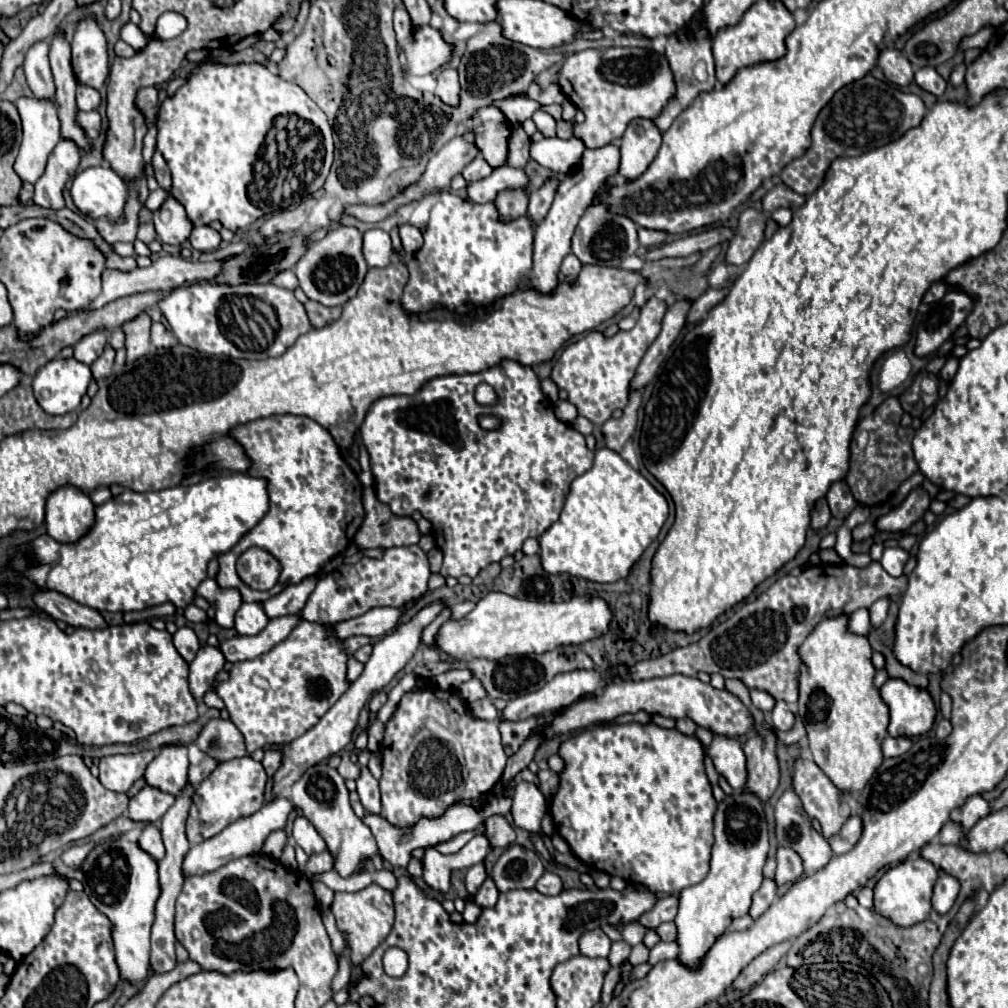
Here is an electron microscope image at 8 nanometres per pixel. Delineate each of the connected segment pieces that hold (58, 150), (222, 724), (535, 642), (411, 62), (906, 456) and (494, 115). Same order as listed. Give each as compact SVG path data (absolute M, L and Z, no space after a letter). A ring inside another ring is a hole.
M61 140L49 156L45 174L35 182L33 202L41 208L61 210L65 208L63 190L67 182L75 176L79 166L79 148L69 140Z
M211 718L193 744L217 762L225 762L247 754L243 734L233 722L223 718Z
M489 592L481 598L473 612L463 620L447 620L435 636L435 644L451 658L487 658L501 660L503 656L521 654L545 654L557 646L583 644L587 640L605 636L613 612L609 604L599 596L575 596L567 602L537 602L521 600L503 592Z
M403 6L395 10L393 20L397 34L397 50L405 56L405 76L431 74L451 60L451 46L443 42L437 28L413 26ZM423 36L427 36L427 42L421 42Z
M891 396L859 422L859 430L861 432L865 430L869 434L869 440L865 448L859 448L855 442L851 444L849 472L845 478L859 504L865 506L881 504L881 480L883 480L883 502L887 502L887 498L899 488L899 484L917 472L917 464L911 450L911 440L915 436L915 430L903 428L901 416L903 416L903 408L899 400Z
M495 106L483 108L471 116L467 126L475 128L475 134L479 136L479 150L483 152L485 160L493 168L503 166L507 158L507 140L511 134L503 112Z

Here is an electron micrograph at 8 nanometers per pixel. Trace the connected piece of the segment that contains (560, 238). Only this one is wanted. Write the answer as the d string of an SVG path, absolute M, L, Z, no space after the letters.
M609 142L599 148L585 148L579 166L565 176L565 180L559 186L559 192L553 200L553 206L549 214L537 224L535 228L535 246L533 246L533 270L527 276L529 288L541 292L541 294L551 294L557 284L559 284L559 266L563 258L571 252L571 236L575 232L575 226L579 218L585 214L587 206L591 204L593 196L597 190L603 186L603 182L609 176L619 174L619 146Z

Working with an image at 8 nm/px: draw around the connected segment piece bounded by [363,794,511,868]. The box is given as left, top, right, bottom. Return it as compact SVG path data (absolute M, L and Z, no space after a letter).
M489 794L489 804L481 812L475 810L473 806L469 806L469 804L455 804L441 818L435 818L435 820L423 818L423 820L419 820L419 824L415 824L415 828L407 828L407 830L395 828L393 824L387 824L387 820L383 820L381 816L367 816L365 814L363 822L371 828L371 832L375 836L375 842L377 842L377 848L379 848L379 854L383 856L383 860L389 862L389 864L393 864L393 866L407 868L407 864L411 860L411 852L415 848L431 848L437 842L449 840L449 838L453 838L459 832L475 830L479 824L483 824L487 820L487 816L491 816L491 812L503 812L503 814L507 814L509 810L511 810L511 800L509 798L497 798L495 794Z

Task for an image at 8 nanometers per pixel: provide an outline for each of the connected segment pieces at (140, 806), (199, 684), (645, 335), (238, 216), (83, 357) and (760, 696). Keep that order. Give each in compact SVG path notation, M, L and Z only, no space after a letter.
M145 784L129 802L129 818L155 824L163 818L163 814L173 802L175 802L173 794L161 792L159 788Z
M201 646L197 656L189 662L189 690L201 702L203 692L215 684L215 674L223 668L225 656L217 646Z
M651 298L641 308L641 318L637 320L633 330L619 332L613 338L605 338L601 332L589 332L583 340L567 346L559 360L555 362L551 380L557 384L557 388L567 390L569 402L575 404L579 414L591 420L595 426L603 426L611 418L615 408L623 410L627 406L629 382L635 376L635 370L643 354L659 336L665 312L667 312L665 302Z
M257 62L235 64L235 66L201 64L189 76L187 84L181 86L173 98L167 98L163 102L161 118L157 124L159 126L157 150L163 154L171 170L171 178L173 178L171 194L185 208L187 218L191 220L193 226L203 226L203 224L211 224L213 220L219 220L225 228L237 232L253 224L257 218L269 214L271 208L275 208L275 204L255 204L255 200L249 198L247 186L253 180L253 164L255 164L255 156L259 154L259 148L263 146L263 140L273 126L273 120L283 114L297 114L299 118L315 124L315 128L323 136L323 172L315 176L315 190L319 190L334 160L333 128L329 126L323 110L297 84L281 80L277 74L269 72L263 64Z
M93 332L91 336L85 336L83 340L79 340L79 344L73 346L73 358L83 362L83 364L91 364L99 352L103 352L107 344L107 332Z
M751 690L751 700L753 700L753 706L763 712L771 712L775 706L775 700L771 700L771 696L767 696L767 692Z

